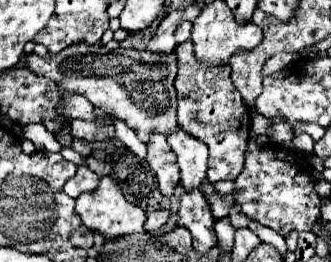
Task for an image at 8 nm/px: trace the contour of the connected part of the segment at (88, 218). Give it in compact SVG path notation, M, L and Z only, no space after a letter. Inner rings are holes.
M111 175L101 177L97 191L81 193L77 197L77 213L79 213L79 217L81 217L81 221L83 221L85 227L99 231L107 239L113 239L117 235L129 235L129 233L141 233L141 231L145 231L143 229L145 211L139 205L135 205L135 203L131 203L131 201L125 199L119 181L113 179Z

